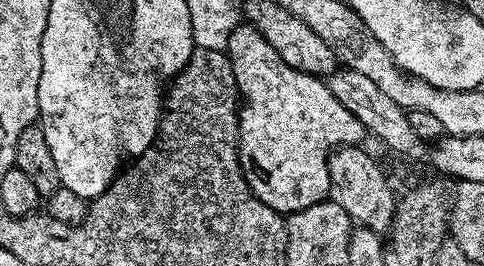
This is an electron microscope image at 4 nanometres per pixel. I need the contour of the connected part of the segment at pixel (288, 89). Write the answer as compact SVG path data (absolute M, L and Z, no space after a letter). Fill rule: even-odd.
M240 22L229 34L227 55L231 58L233 74L239 87L241 107L239 110L239 161L245 174L245 182L251 193L274 212L290 214L305 210L317 202L328 199L331 184L329 162L331 153L344 145L358 145L365 129L361 121L328 90L318 75L301 72L289 66L275 47L250 22Z

